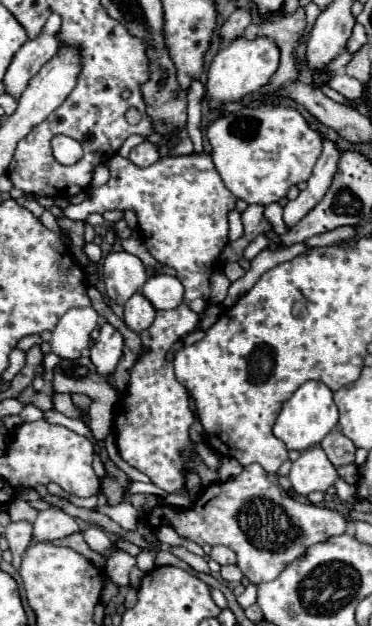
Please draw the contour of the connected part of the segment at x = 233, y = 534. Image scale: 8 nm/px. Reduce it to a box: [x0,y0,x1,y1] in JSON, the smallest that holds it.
[147,464,349,584]

